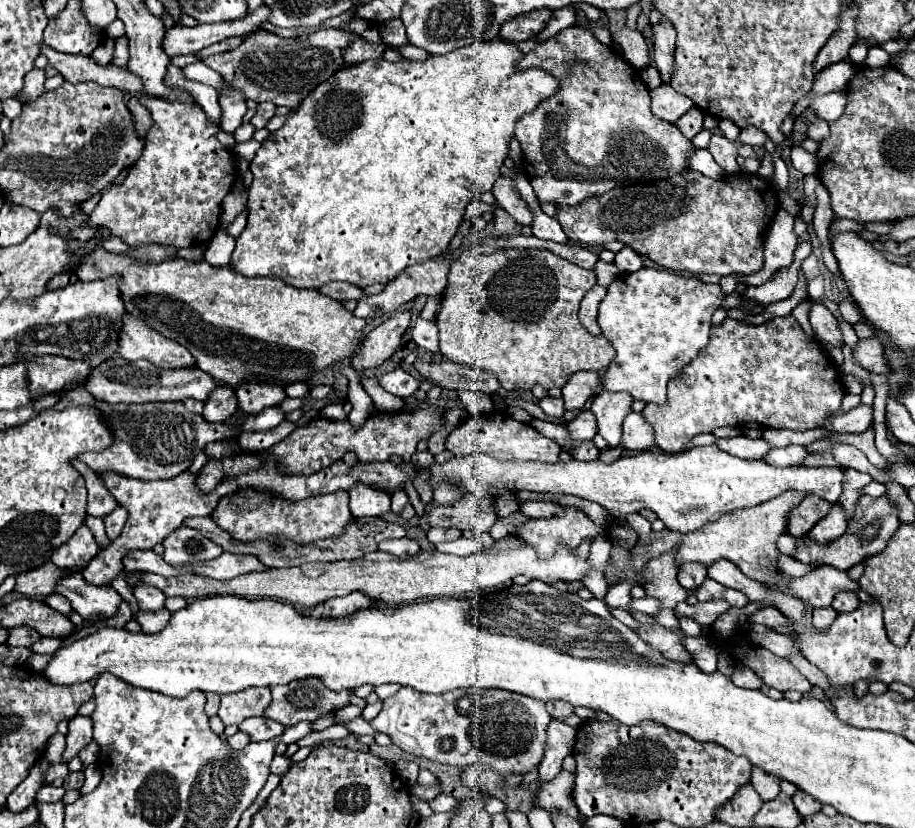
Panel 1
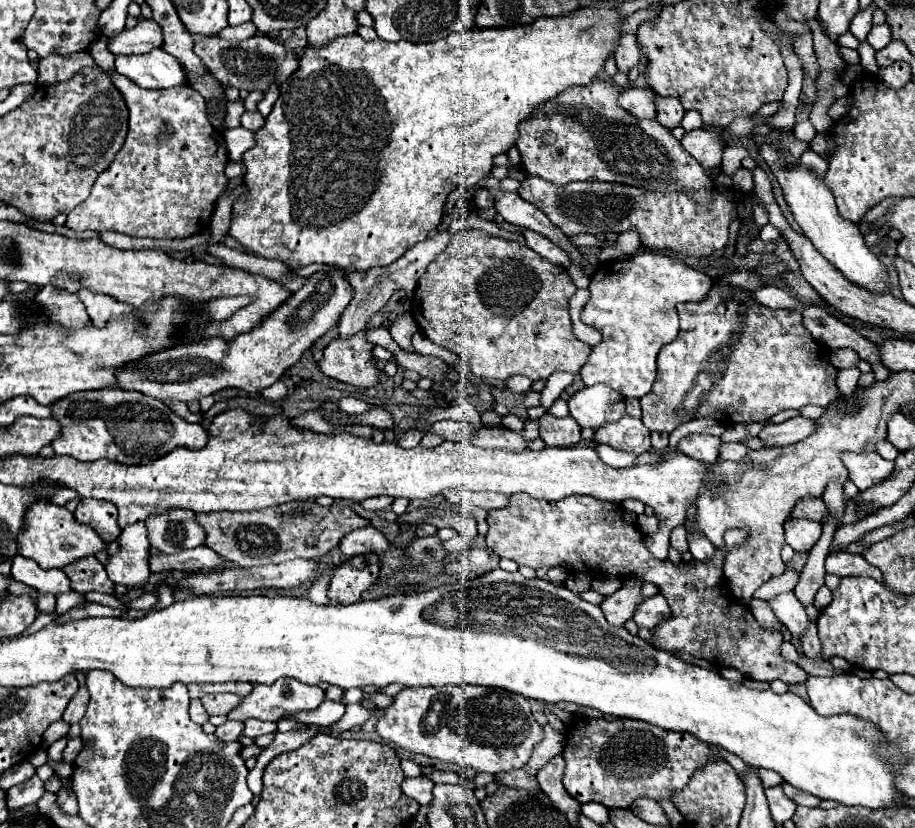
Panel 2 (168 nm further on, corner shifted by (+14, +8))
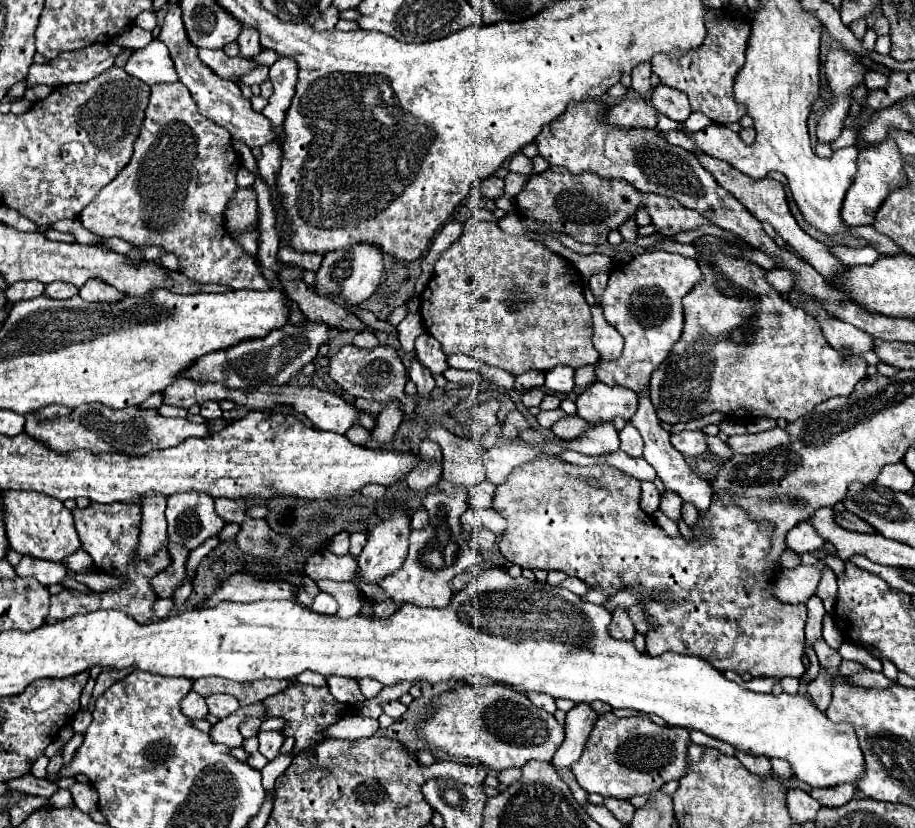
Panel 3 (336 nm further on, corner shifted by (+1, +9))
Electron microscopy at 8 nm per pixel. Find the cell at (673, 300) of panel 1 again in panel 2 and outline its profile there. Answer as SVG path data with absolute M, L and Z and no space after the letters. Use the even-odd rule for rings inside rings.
M638 253L624 261L612 261L602 265L590 281L590 301L582 309L582 321L596 327L602 333L602 341L592 349L586 365L580 375L584 385L606 383L624 397L644 397L650 393L652 383L656 379L656 357L658 351L676 339L678 335L678 315L676 305L686 301L702 301L712 289L712 279L706 273L700 273L688 267L680 259L672 259L666 255L654 253Z

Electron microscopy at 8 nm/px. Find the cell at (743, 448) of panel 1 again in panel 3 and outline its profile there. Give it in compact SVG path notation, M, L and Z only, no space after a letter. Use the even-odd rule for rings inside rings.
M683 430L683 432L677 432L677 434L671 434L671 444L683 456L703 456L707 452L707 444L705 444L703 432Z

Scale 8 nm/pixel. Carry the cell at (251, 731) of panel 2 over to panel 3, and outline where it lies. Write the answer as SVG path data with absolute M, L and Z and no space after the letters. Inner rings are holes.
M261 732L257 734L257 738L259 738L259 752L267 760L273 760L279 754L279 748L283 746L283 740L285 740L281 738L281 732Z

